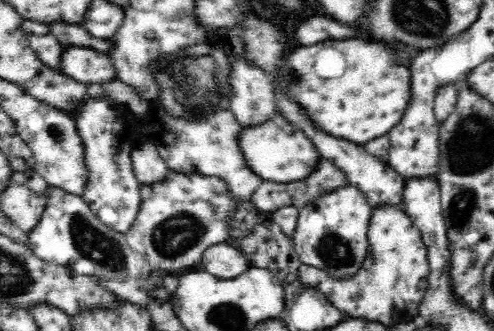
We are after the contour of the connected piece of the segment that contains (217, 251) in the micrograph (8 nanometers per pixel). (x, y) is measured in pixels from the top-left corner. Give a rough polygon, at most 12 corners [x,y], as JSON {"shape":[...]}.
{"shape":[[231,242],[207,248],[205,272],[233,280],[250,266]]}

